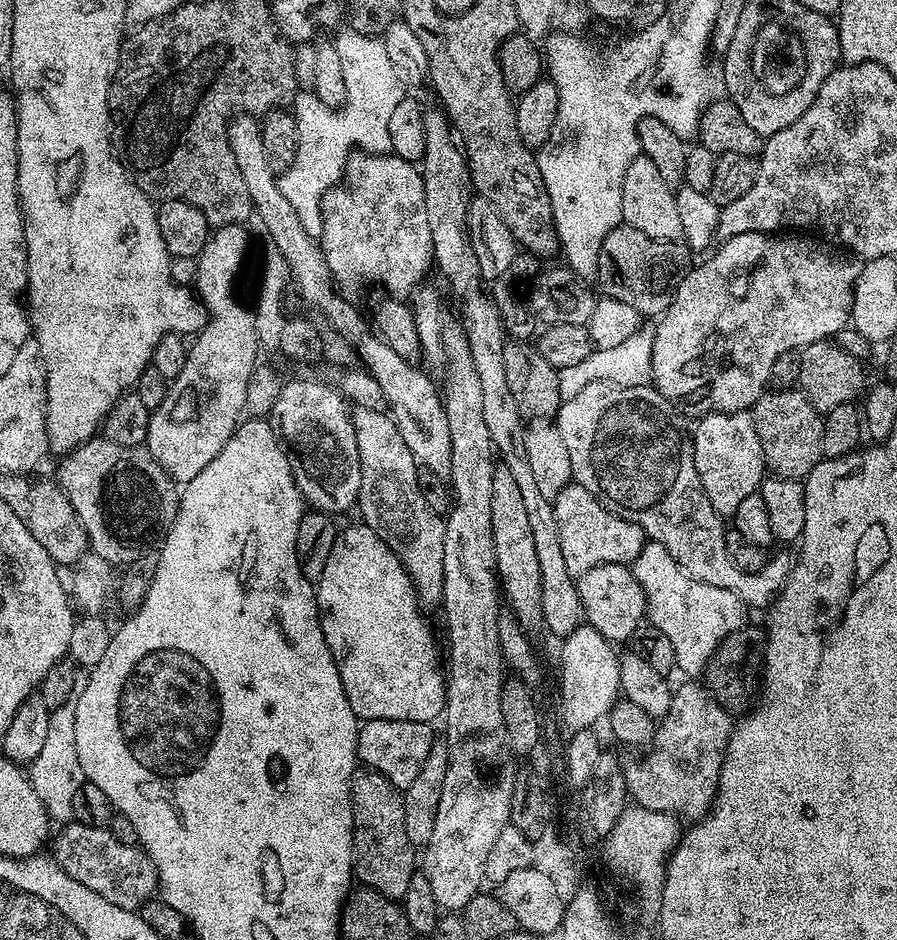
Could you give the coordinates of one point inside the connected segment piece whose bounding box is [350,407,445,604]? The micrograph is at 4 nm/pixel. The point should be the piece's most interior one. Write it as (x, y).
(392, 505)

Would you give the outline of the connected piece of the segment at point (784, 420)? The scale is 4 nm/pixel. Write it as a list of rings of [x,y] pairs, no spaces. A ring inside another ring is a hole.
[[[799,390],[765,391],[750,409],[754,426],[758,430],[758,442],[762,442],[762,454],[767,471],[787,480],[803,481],[825,459],[822,446],[824,416]]]

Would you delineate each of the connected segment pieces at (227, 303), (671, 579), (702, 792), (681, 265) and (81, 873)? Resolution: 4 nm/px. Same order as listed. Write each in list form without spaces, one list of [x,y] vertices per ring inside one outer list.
[[[227,224],[209,235],[206,246],[196,264],[196,288],[199,299],[208,309],[208,325],[195,333],[188,348],[185,366],[168,386],[162,406],[151,409],[146,447],[163,468],[169,469],[173,479],[188,483],[230,442],[245,411],[246,386],[250,374],[258,368],[256,355],[261,355],[256,333],[254,312],[240,304],[236,297],[236,279],[248,256],[247,227]]]
[[[655,542],[645,543],[630,567],[634,578],[638,578],[638,586],[642,586],[644,591],[647,623],[670,638],[670,646],[674,646],[676,655],[676,668],[688,675],[685,677],[699,677],[722,641],[745,627],[744,601],[722,586],[710,586],[695,580],[678,566],[678,562],[674,562],[666,546]]]
[[[684,683],[688,684],[673,691],[670,710],[659,717],[656,735],[652,737],[647,749],[648,757],[637,768],[625,767],[624,777],[628,783],[628,795],[639,807],[645,808],[647,812],[670,812],[685,821],[688,819],[688,822],[695,822],[706,815],[712,807],[712,799],[716,797],[718,778],[728,749],[728,739],[732,736],[734,720],[726,709],[718,706],[703,683]]]
[[[617,226],[600,243],[600,256],[594,265],[599,291],[605,297],[632,306],[641,317],[659,318],[670,306],[690,267],[688,256],[689,249],[683,243],[655,240],[642,234],[642,230]]]
[[[69,821],[60,829],[54,858],[63,870],[88,890],[101,894],[108,902],[122,909],[137,911],[141,904],[153,897],[158,882],[152,859],[138,846],[130,847],[118,842],[109,827],[90,827]]]

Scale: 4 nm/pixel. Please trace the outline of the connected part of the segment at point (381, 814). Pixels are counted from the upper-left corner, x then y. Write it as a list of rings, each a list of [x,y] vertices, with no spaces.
[[[360,770],[352,777],[352,806],[355,879],[399,901],[410,890],[410,878],[418,875],[418,848],[406,836],[404,793],[381,772]]]

